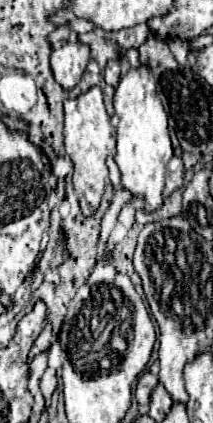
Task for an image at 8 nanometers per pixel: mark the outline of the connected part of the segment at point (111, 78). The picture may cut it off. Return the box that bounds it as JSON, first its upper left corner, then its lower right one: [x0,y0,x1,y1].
[104,59,120,87]

